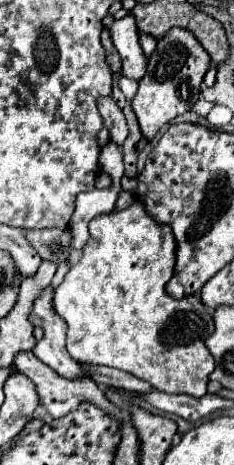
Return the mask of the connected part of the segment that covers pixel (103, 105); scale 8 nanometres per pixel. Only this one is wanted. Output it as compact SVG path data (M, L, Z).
M113 96L99 98L97 108L103 116L105 128L109 128L109 132L111 132L111 140L117 142L117 144L123 144L123 140L127 138L127 122L125 122L125 116L123 116L121 108L115 104Z

